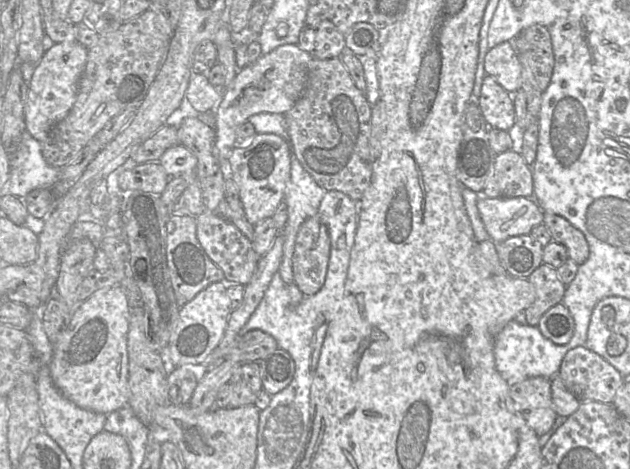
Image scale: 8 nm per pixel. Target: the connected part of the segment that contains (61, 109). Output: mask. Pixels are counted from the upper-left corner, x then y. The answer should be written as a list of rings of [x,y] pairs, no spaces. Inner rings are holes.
[[[78,42],[50,44],[47,46],[29,84],[28,96],[25,103],[26,130],[39,142],[43,143],[50,130],[62,121],[71,111],[76,101],[79,81],[87,62],[88,49]]]

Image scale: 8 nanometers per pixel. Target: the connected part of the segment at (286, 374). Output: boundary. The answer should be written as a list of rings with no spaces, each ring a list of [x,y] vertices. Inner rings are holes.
[[[279,347],[257,363],[262,390],[271,396],[285,389],[294,378],[295,362],[287,351]]]

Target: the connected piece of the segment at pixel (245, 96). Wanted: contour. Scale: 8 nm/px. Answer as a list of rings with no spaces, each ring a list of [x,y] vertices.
[[[284,45],[239,70],[214,112],[215,156],[225,180],[232,178],[229,158],[235,148],[238,127],[248,122],[250,117],[260,113],[285,117],[305,91],[312,59],[311,55],[297,45]]]

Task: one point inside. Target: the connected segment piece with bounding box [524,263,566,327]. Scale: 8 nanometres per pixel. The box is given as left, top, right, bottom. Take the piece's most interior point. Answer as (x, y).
(550, 290)

